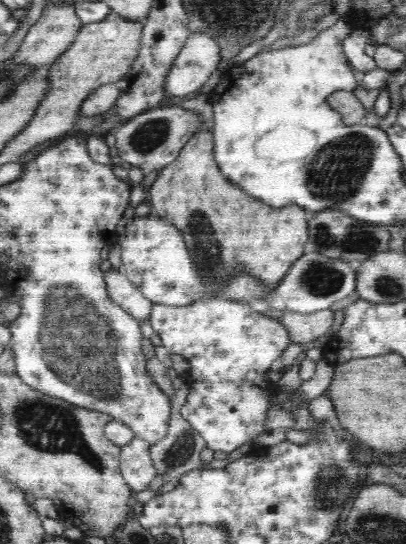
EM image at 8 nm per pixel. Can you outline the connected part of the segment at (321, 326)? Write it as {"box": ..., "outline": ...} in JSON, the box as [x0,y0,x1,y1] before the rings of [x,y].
{"box":[280,309,334,344],"outline":[[[324,309],[308,314],[285,311],[280,320],[289,331],[290,342],[304,344],[331,333],[334,311]]]}

